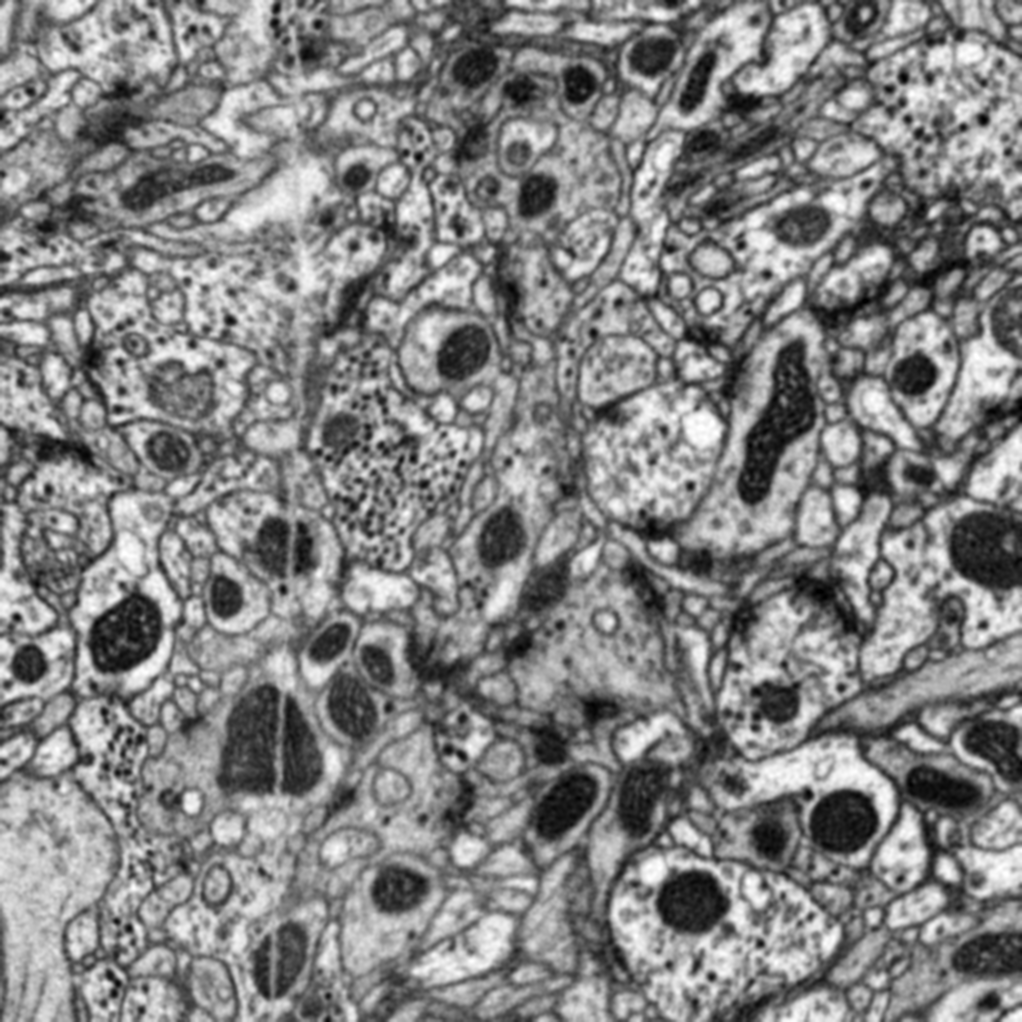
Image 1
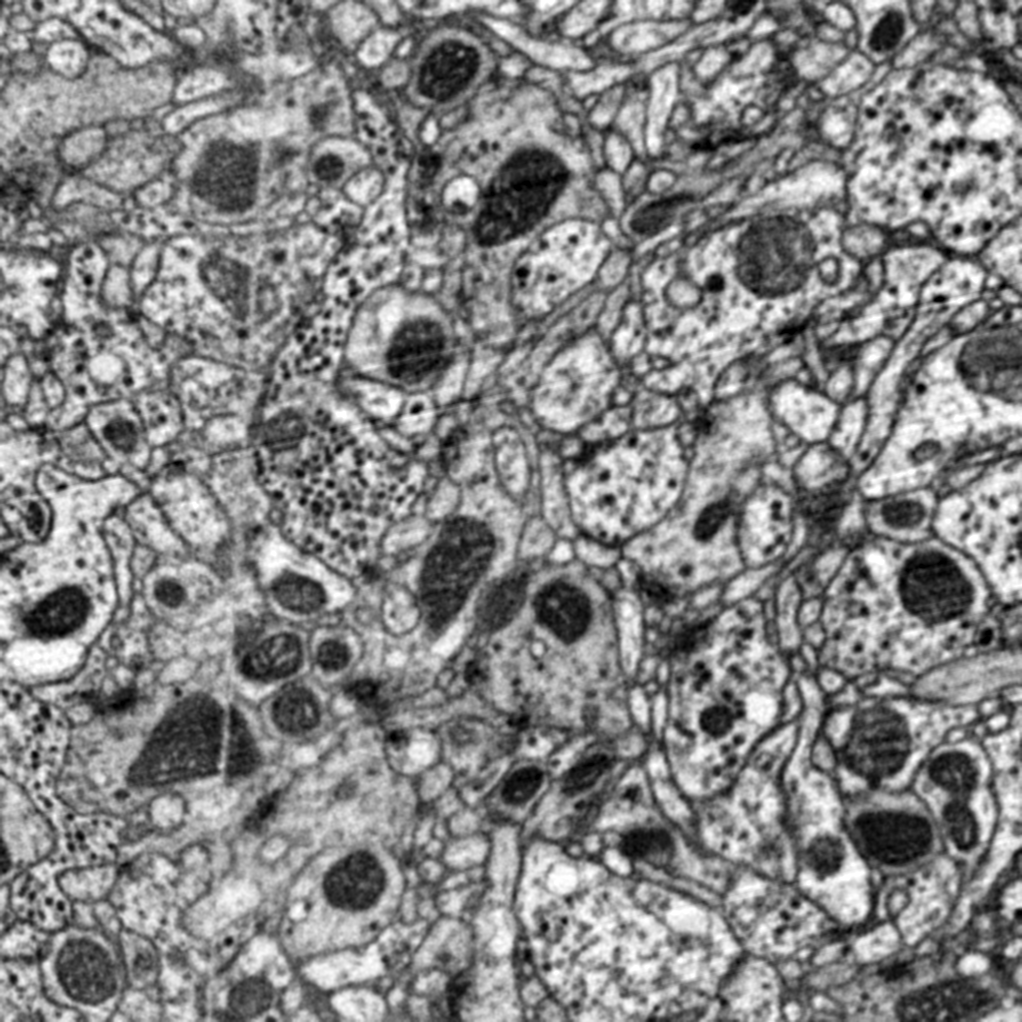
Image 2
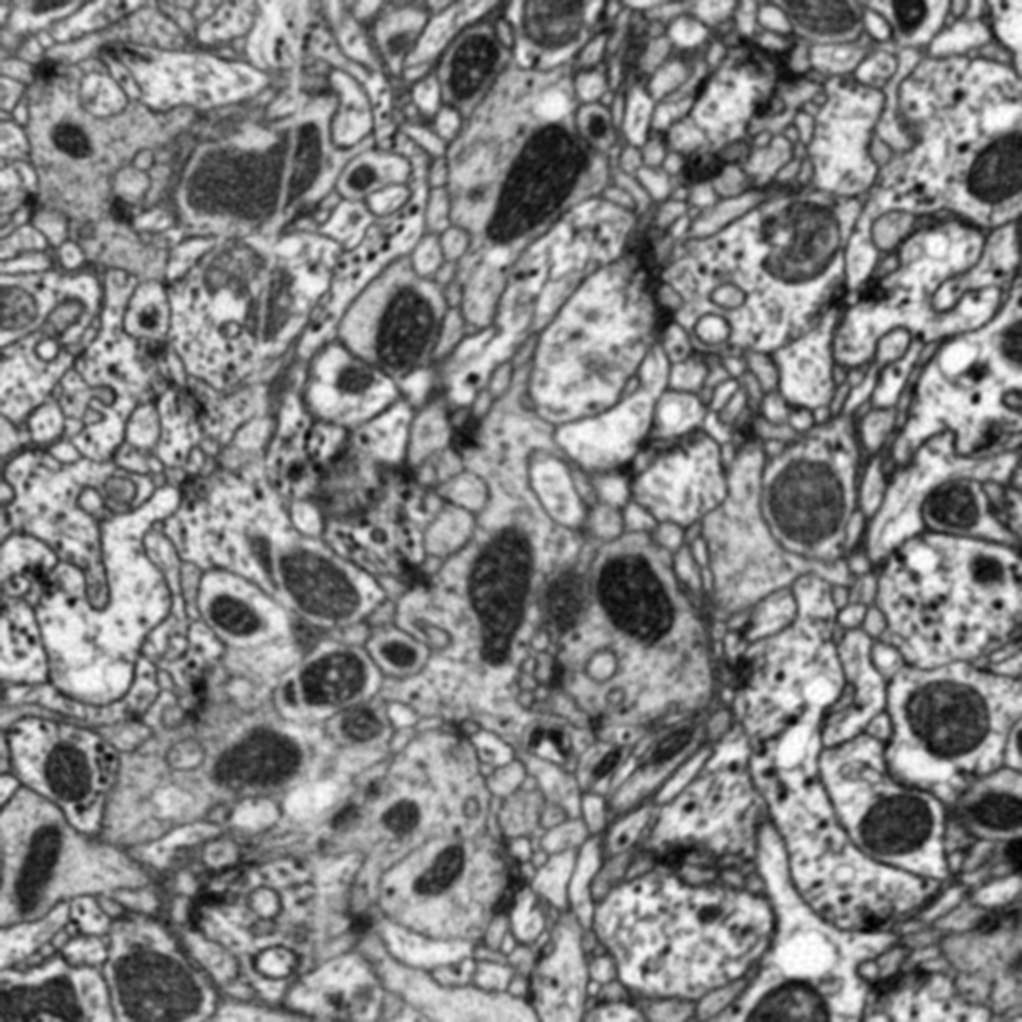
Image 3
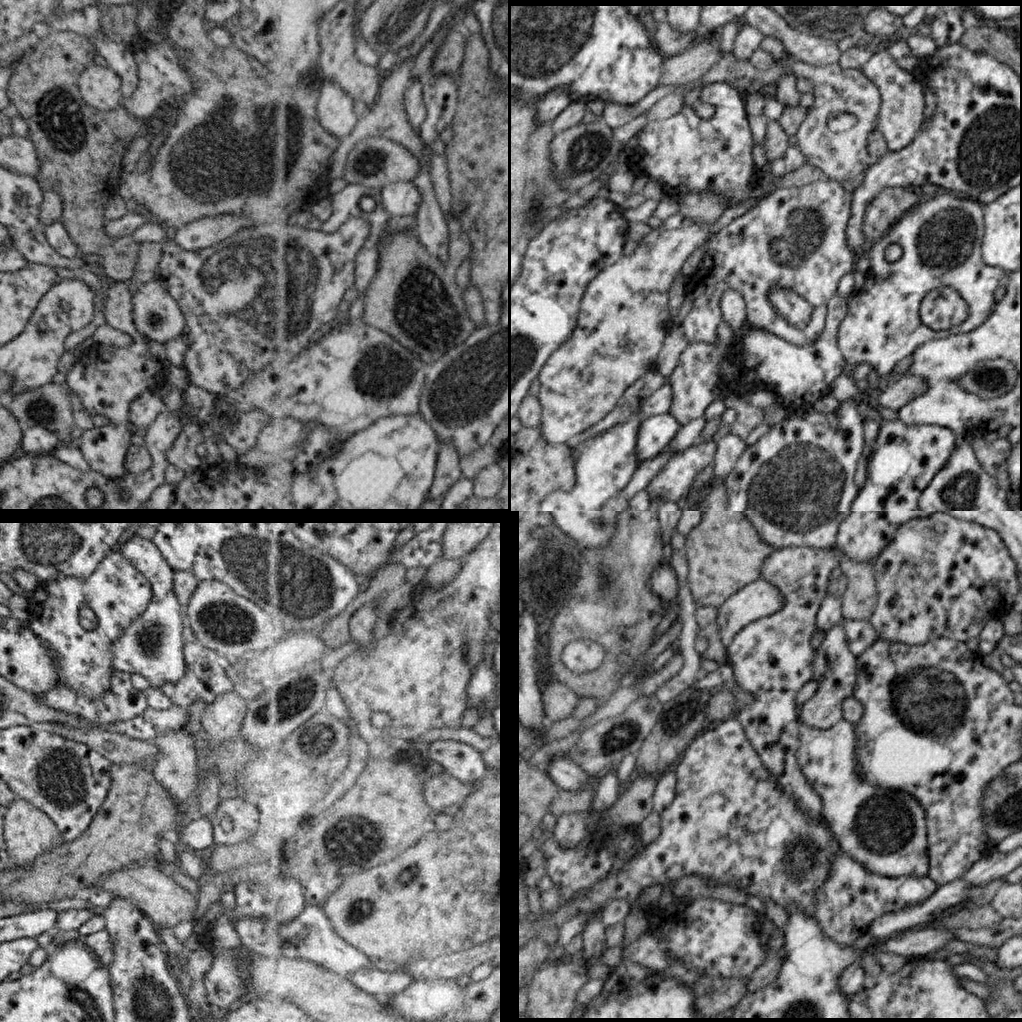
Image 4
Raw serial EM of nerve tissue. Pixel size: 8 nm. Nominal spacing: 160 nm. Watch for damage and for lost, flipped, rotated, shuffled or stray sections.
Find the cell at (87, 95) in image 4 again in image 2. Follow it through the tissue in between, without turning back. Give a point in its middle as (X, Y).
(68, 58)

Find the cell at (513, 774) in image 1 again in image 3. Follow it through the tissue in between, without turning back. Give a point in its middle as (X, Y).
(505, 782)

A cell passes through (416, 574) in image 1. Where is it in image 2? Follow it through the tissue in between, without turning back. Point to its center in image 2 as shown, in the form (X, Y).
(401, 615)

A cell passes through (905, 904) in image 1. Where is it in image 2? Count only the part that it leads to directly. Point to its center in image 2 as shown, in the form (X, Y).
(877, 944)

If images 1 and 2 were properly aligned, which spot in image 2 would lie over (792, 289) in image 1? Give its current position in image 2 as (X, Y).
(768, 322)

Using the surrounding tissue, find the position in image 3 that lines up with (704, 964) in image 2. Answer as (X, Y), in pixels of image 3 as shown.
(767, 936)

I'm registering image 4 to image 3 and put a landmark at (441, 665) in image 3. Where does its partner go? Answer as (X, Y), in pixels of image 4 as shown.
(410, 671)

